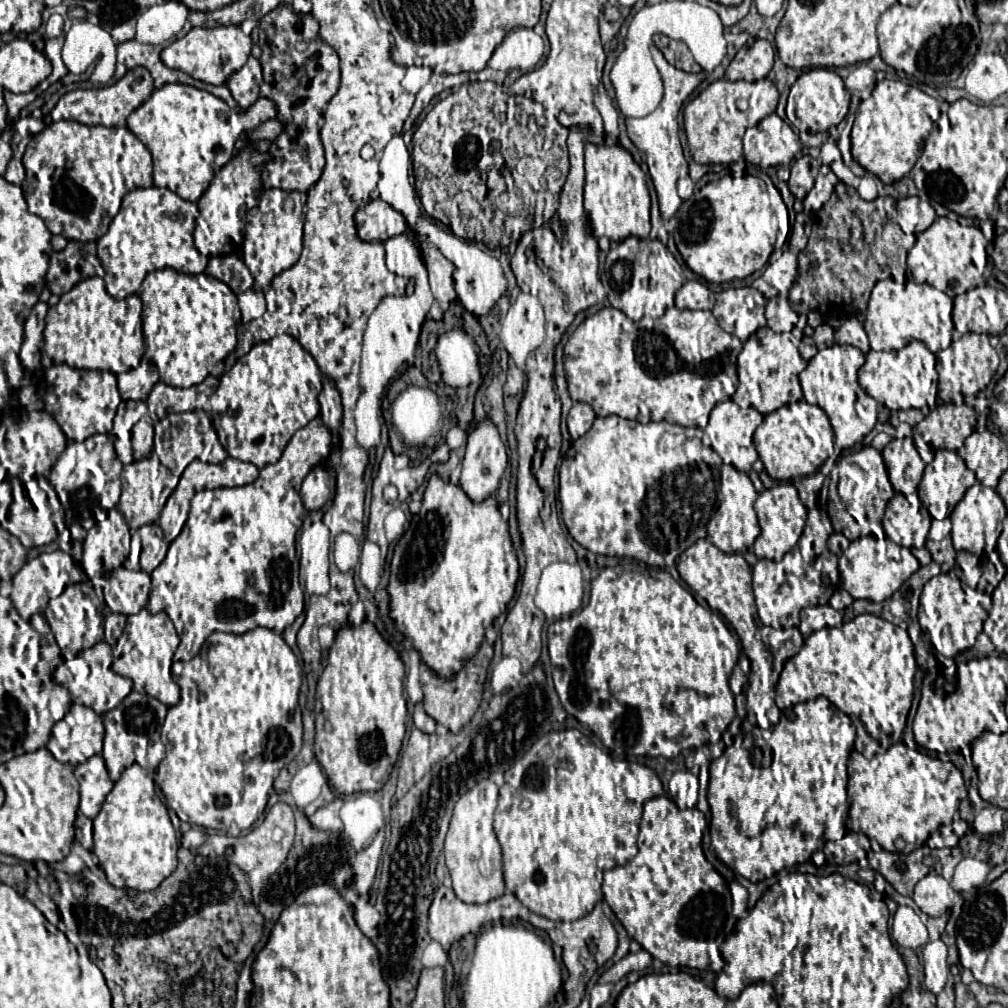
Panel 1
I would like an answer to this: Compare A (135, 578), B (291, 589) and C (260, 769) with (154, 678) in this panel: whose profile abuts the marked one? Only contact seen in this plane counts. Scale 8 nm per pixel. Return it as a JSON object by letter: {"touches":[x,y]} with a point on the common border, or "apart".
{"A":{"touches":[137,612]},"B":{"touches":[173,627]},"C":{"touches":[176,703]}}

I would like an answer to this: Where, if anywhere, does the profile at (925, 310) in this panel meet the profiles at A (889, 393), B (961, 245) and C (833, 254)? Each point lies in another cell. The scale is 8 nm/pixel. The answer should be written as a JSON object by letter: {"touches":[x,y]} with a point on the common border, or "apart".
{"A":{"touches":[923,343]},"B":{"touches":[935,288]},"C":{"touches":[875,284]}}

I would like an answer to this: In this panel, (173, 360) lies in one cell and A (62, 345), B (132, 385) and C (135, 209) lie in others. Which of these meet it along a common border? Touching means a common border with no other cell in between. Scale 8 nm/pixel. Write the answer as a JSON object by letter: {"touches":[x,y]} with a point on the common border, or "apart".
{"A":{"touches":[142,331]},"B":{"touches":[155,366]},"C":{"touches":[171,269]}}

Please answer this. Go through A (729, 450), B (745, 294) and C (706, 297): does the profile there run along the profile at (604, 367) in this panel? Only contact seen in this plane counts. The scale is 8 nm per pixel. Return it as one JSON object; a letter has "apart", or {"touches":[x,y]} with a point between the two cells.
{"A":{"touches":[711,411]},"B":{"touches":[723,329]},"C":{"touches":[692,309]}}

